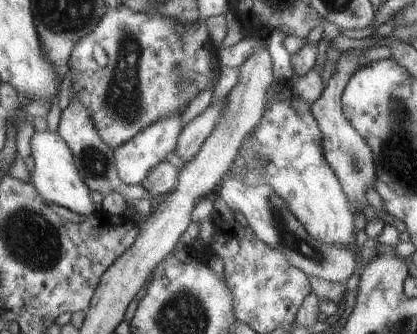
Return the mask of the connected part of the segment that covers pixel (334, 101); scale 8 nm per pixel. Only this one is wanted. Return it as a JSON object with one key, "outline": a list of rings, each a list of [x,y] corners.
{"outline":[[[351,50],[352,52],[341,52],[338,61],[335,63],[334,73],[328,78],[326,88],[317,100],[312,102],[312,115],[319,123],[319,130],[323,132],[323,154],[328,167],[332,168],[339,182],[343,186],[343,191],[347,194],[348,202],[352,202],[352,210],[363,210],[367,206],[365,194],[375,186],[376,174],[370,158],[370,148],[364,140],[358,136],[342,116],[340,98],[350,76],[358,69],[358,62],[362,56],[362,50]]]}

